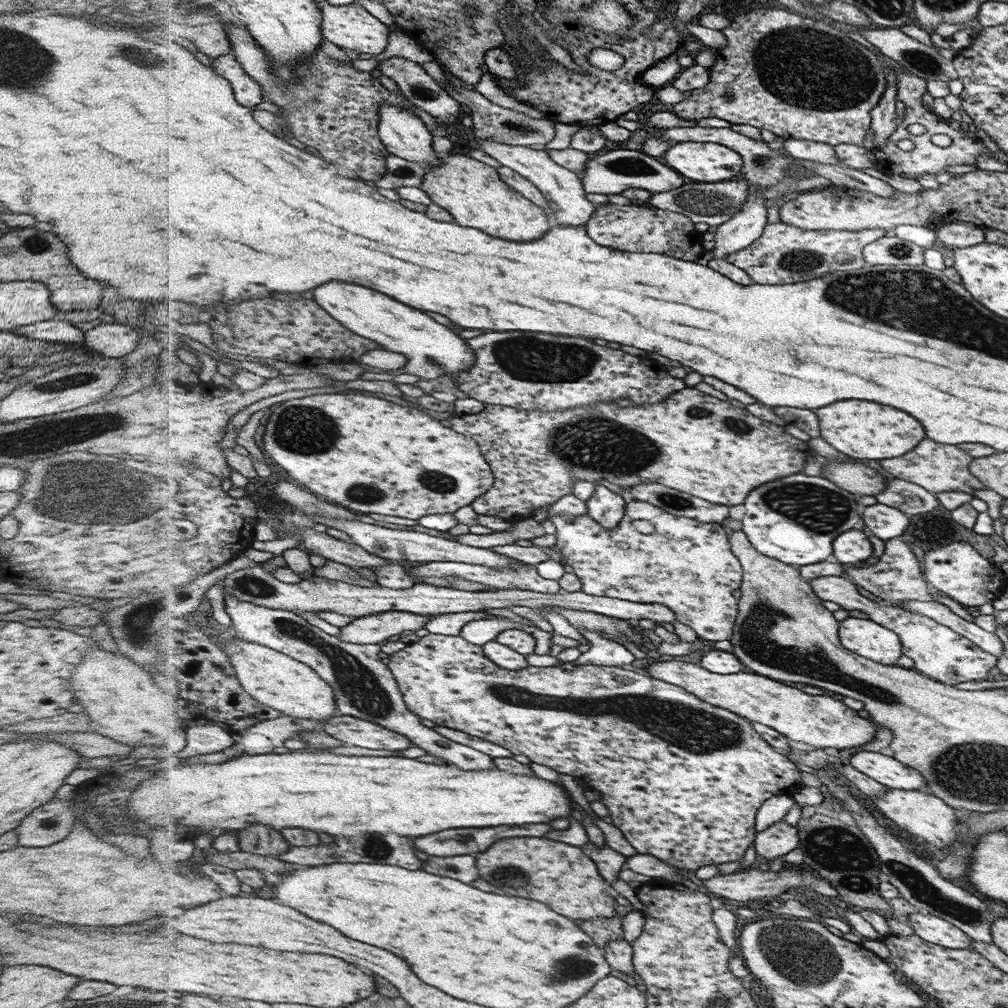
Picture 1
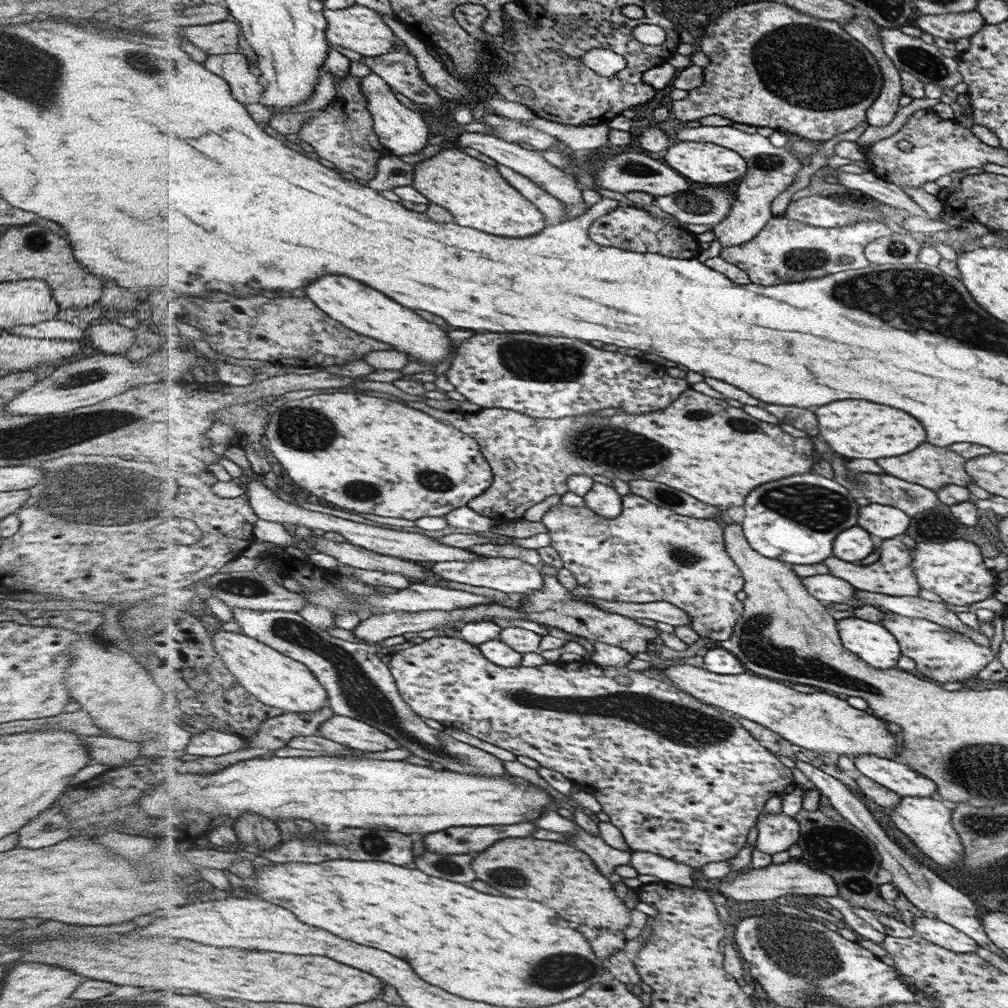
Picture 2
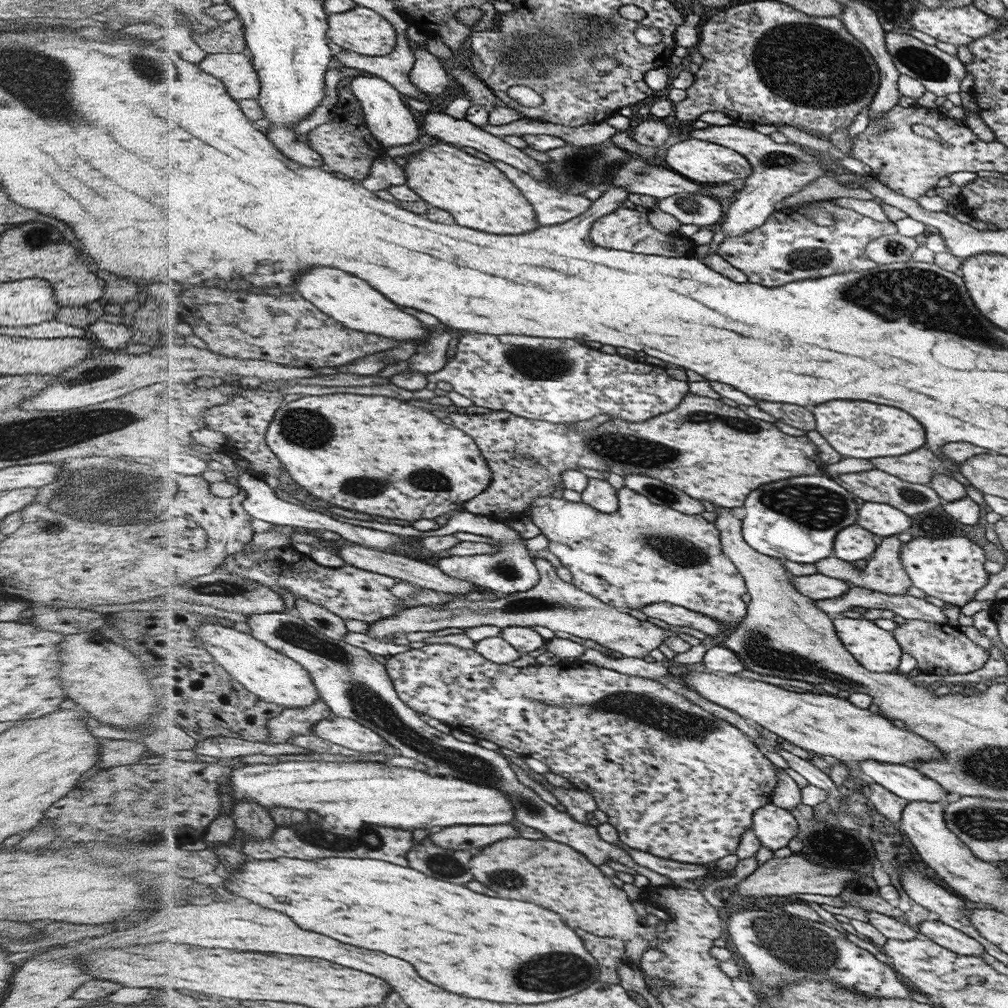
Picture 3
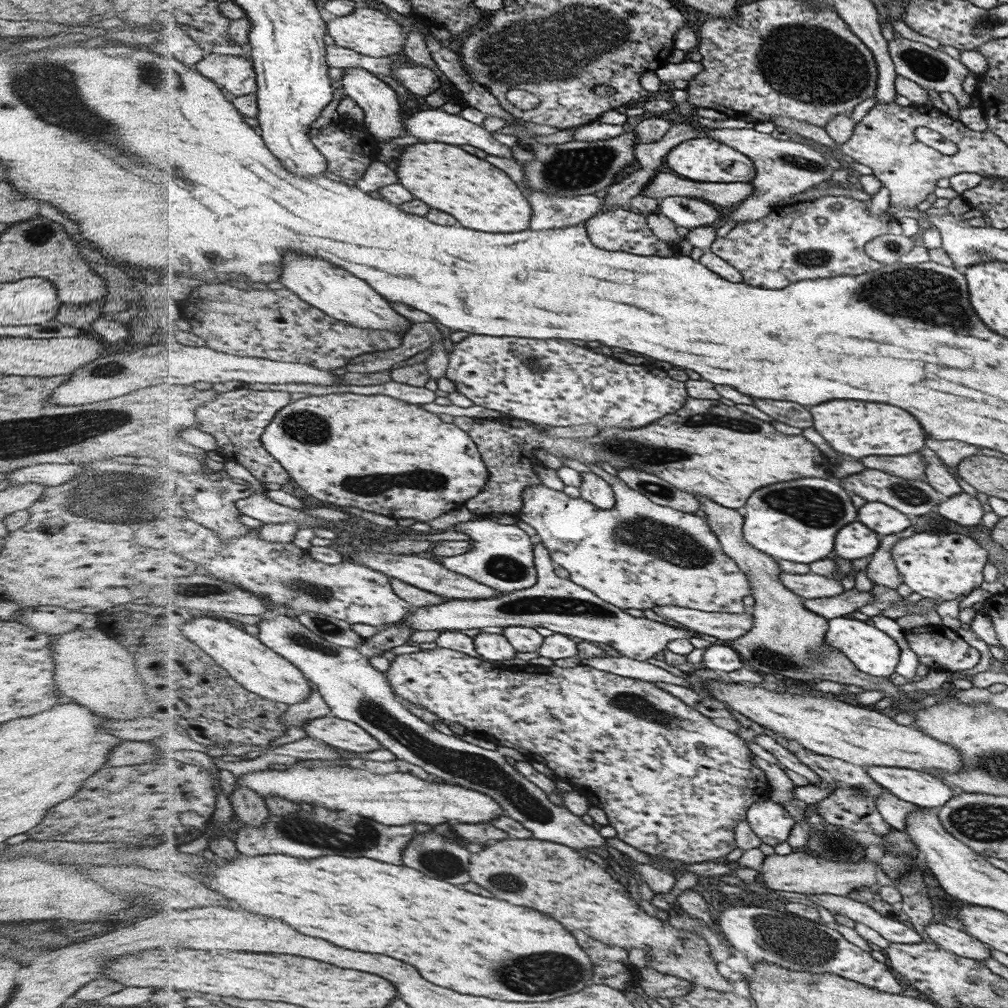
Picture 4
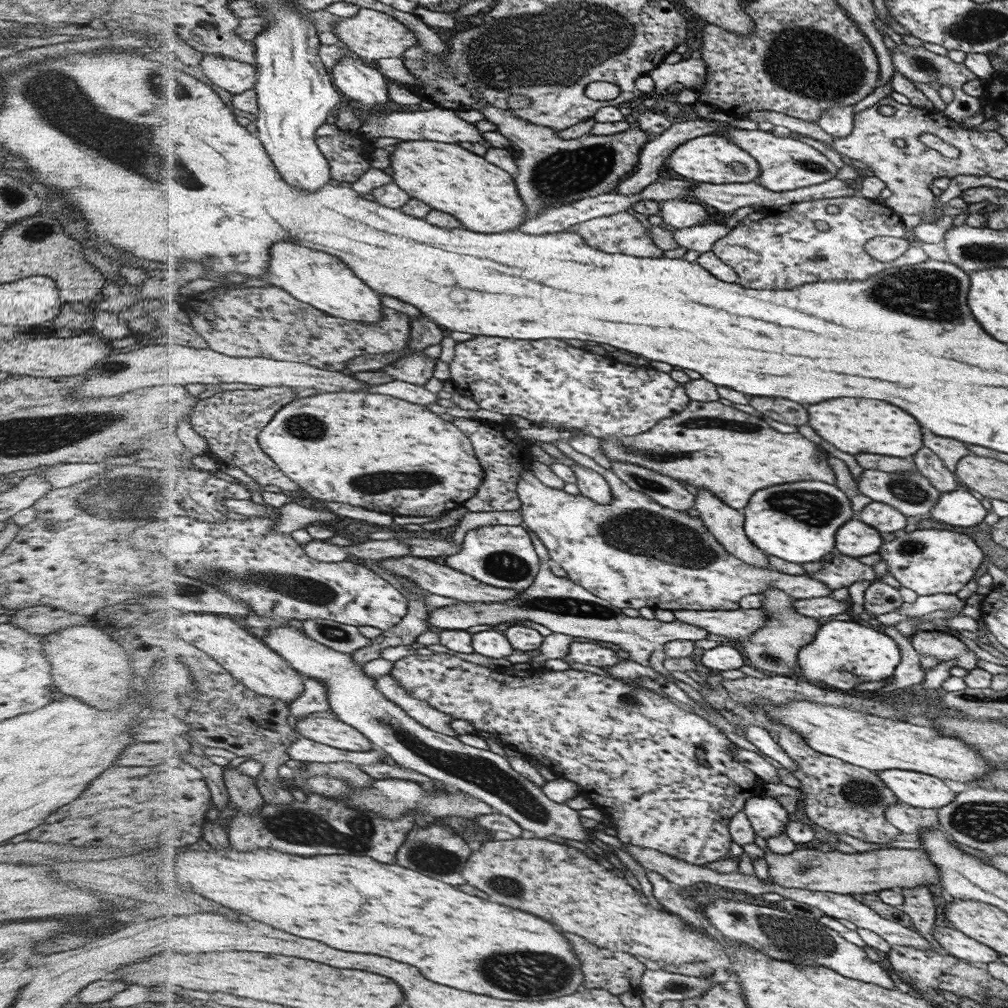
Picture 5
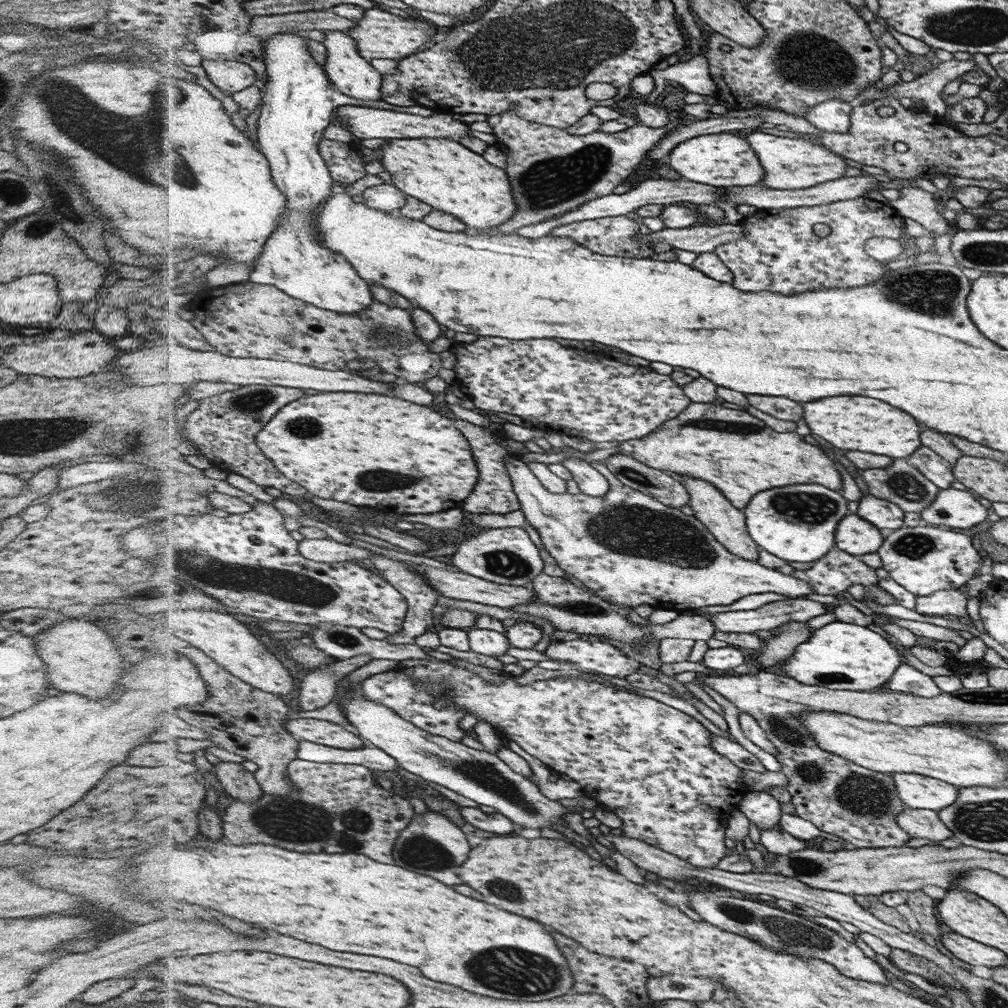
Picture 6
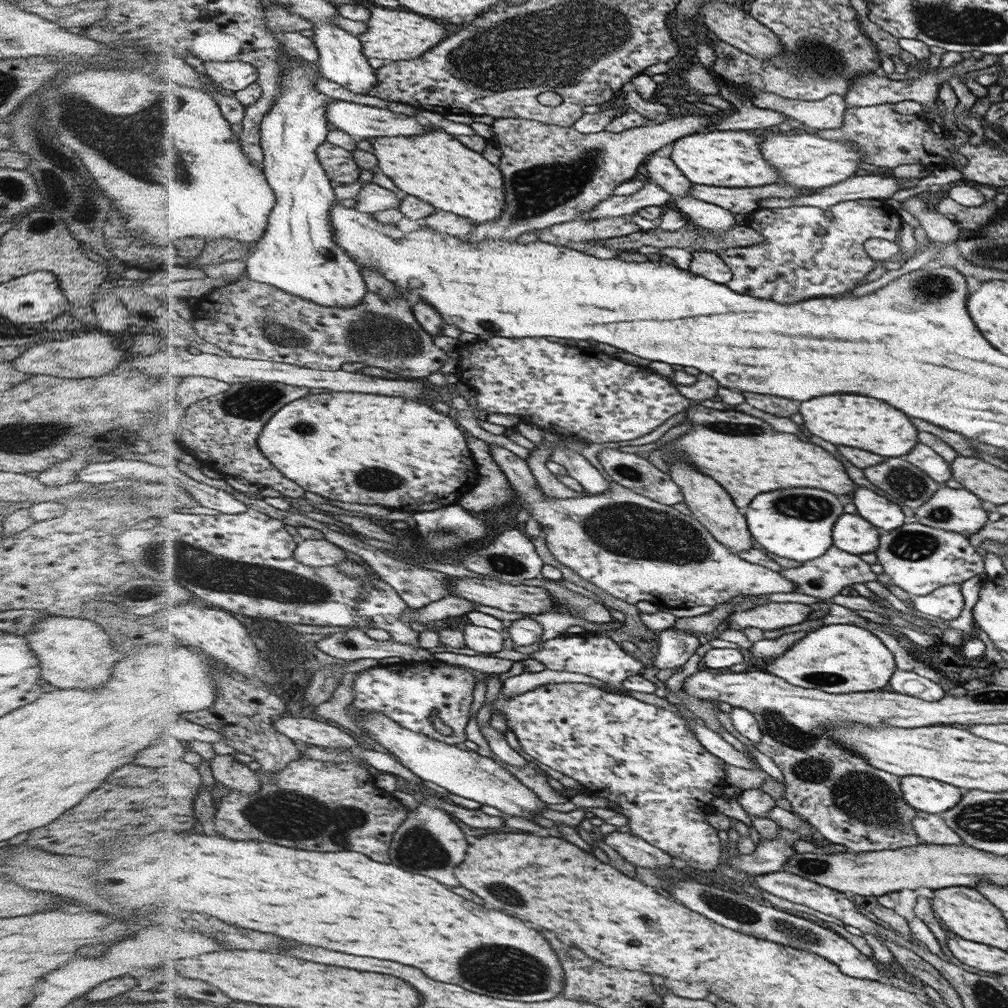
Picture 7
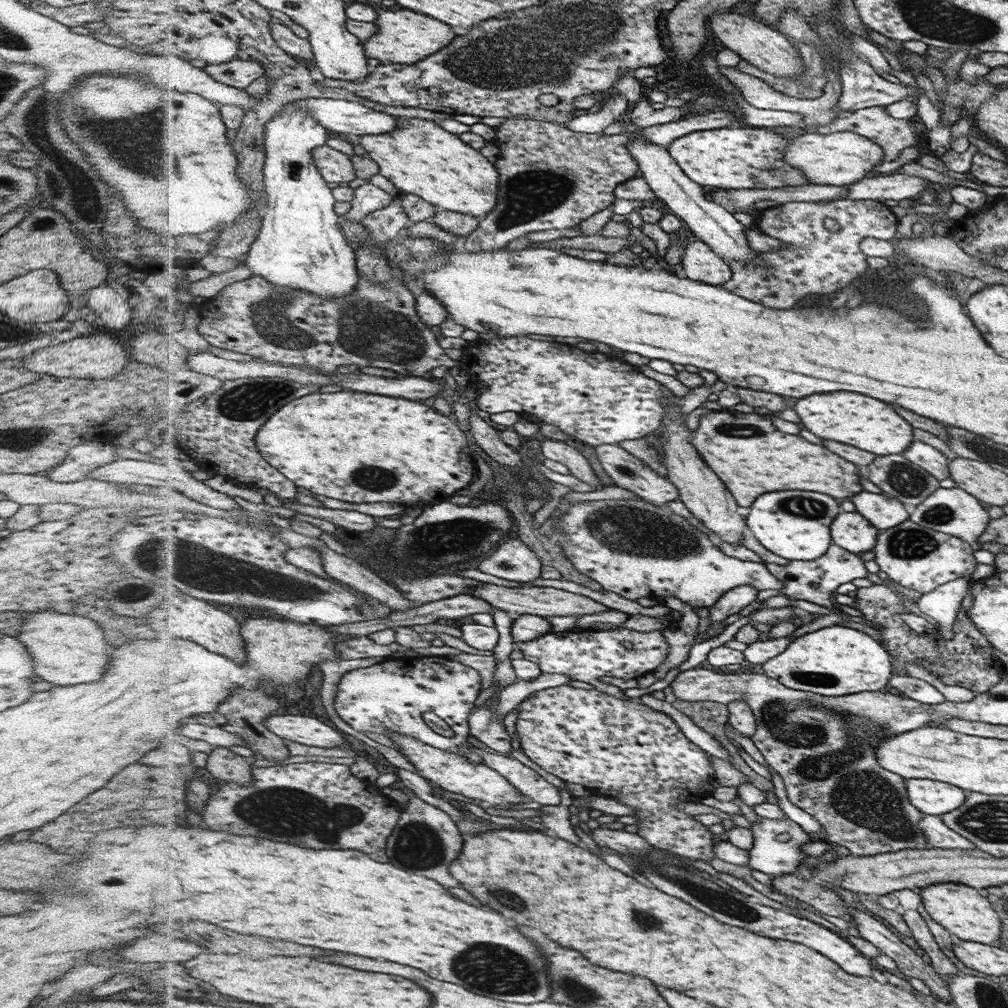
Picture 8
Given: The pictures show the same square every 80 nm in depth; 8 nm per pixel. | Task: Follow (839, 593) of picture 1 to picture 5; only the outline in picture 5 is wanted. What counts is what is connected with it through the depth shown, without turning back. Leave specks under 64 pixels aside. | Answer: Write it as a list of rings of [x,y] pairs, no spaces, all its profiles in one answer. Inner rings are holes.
[[[556,441],[554,444],[576,463],[598,472],[606,480],[612,493],[610,504],[598,504],[584,495],[576,496],[564,490],[548,488],[526,469],[518,487],[522,503],[519,511],[528,528],[539,536],[548,549],[549,558],[564,568],[569,579],[594,596],[607,600],[612,606],[634,610],[648,606],[654,611],[736,610],[736,602],[742,596],[758,594],[767,588],[779,588],[794,599],[828,597],[832,593],[831,588],[811,576],[784,574],[772,568],[765,569],[745,563],[728,552],[700,517],[690,516],[687,511],[663,507],[651,496],[628,487],[611,469],[605,469],[588,455],[577,452],[569,442]],[[928,631],[914,633],[911,639],[912,646],[918,654],[929,654],[936,656],[938,660],[955,662],[955,666],[972,670],[977,667],[978,657],[960,639],[946,633]]]

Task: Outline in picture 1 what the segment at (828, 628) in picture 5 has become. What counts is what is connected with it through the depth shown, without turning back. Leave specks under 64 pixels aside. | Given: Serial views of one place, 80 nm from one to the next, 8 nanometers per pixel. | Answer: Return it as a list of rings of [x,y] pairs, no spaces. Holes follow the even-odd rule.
[[[848,617],[840,622],[839,631],[844,647],[874,662],[892,666],[903,656],[899,635],[871,619]]]

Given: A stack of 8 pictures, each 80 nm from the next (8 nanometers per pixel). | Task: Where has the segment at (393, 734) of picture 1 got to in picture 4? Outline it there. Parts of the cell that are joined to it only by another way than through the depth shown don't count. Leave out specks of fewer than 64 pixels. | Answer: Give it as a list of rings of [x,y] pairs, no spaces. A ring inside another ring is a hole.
[[[333,714],[310,721],[304,729],[308,736],[339,749],[361,753],[385,748],[374,734],[370,734],[359,723],[338,718]]]

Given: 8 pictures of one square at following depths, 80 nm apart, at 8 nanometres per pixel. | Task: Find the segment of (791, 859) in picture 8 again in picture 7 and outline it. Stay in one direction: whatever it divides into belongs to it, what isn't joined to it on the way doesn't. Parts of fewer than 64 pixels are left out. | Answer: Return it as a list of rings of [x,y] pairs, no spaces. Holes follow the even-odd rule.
[[[780,827],[777,839],[764,840],[761,838],[756,850],[749,856],[723,859],[723,862],[752,875],[782,871],[784,865],[796,854],[792,848],[794,841],[801,840],[801,837]]]

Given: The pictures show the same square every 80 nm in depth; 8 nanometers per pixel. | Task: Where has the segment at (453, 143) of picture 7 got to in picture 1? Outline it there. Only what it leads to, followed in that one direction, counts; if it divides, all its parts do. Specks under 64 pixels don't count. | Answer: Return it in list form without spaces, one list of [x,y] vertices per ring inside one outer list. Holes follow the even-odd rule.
[[[461,153],[448,154],[439,160],[439,165],[420,170],[419,188],[424,192],[427,202],[444,207],[456,224],[488,230],[488,234],[496,234],[496,238],[508,238],[516,242],[539,239],[551,229],[543,207],[508,186],[496,167]]]

